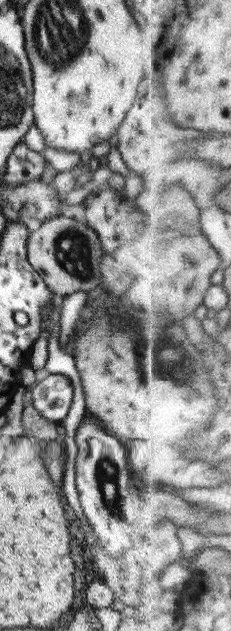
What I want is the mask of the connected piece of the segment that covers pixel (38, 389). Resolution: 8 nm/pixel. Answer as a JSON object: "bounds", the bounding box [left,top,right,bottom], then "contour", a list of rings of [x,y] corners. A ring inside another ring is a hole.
{"bounds":[31,373,72,424],"contour":[[[49,373],[32,385],[31,405],[42,417],[58,424],[72,404],[72,385],[63,374]]]}

